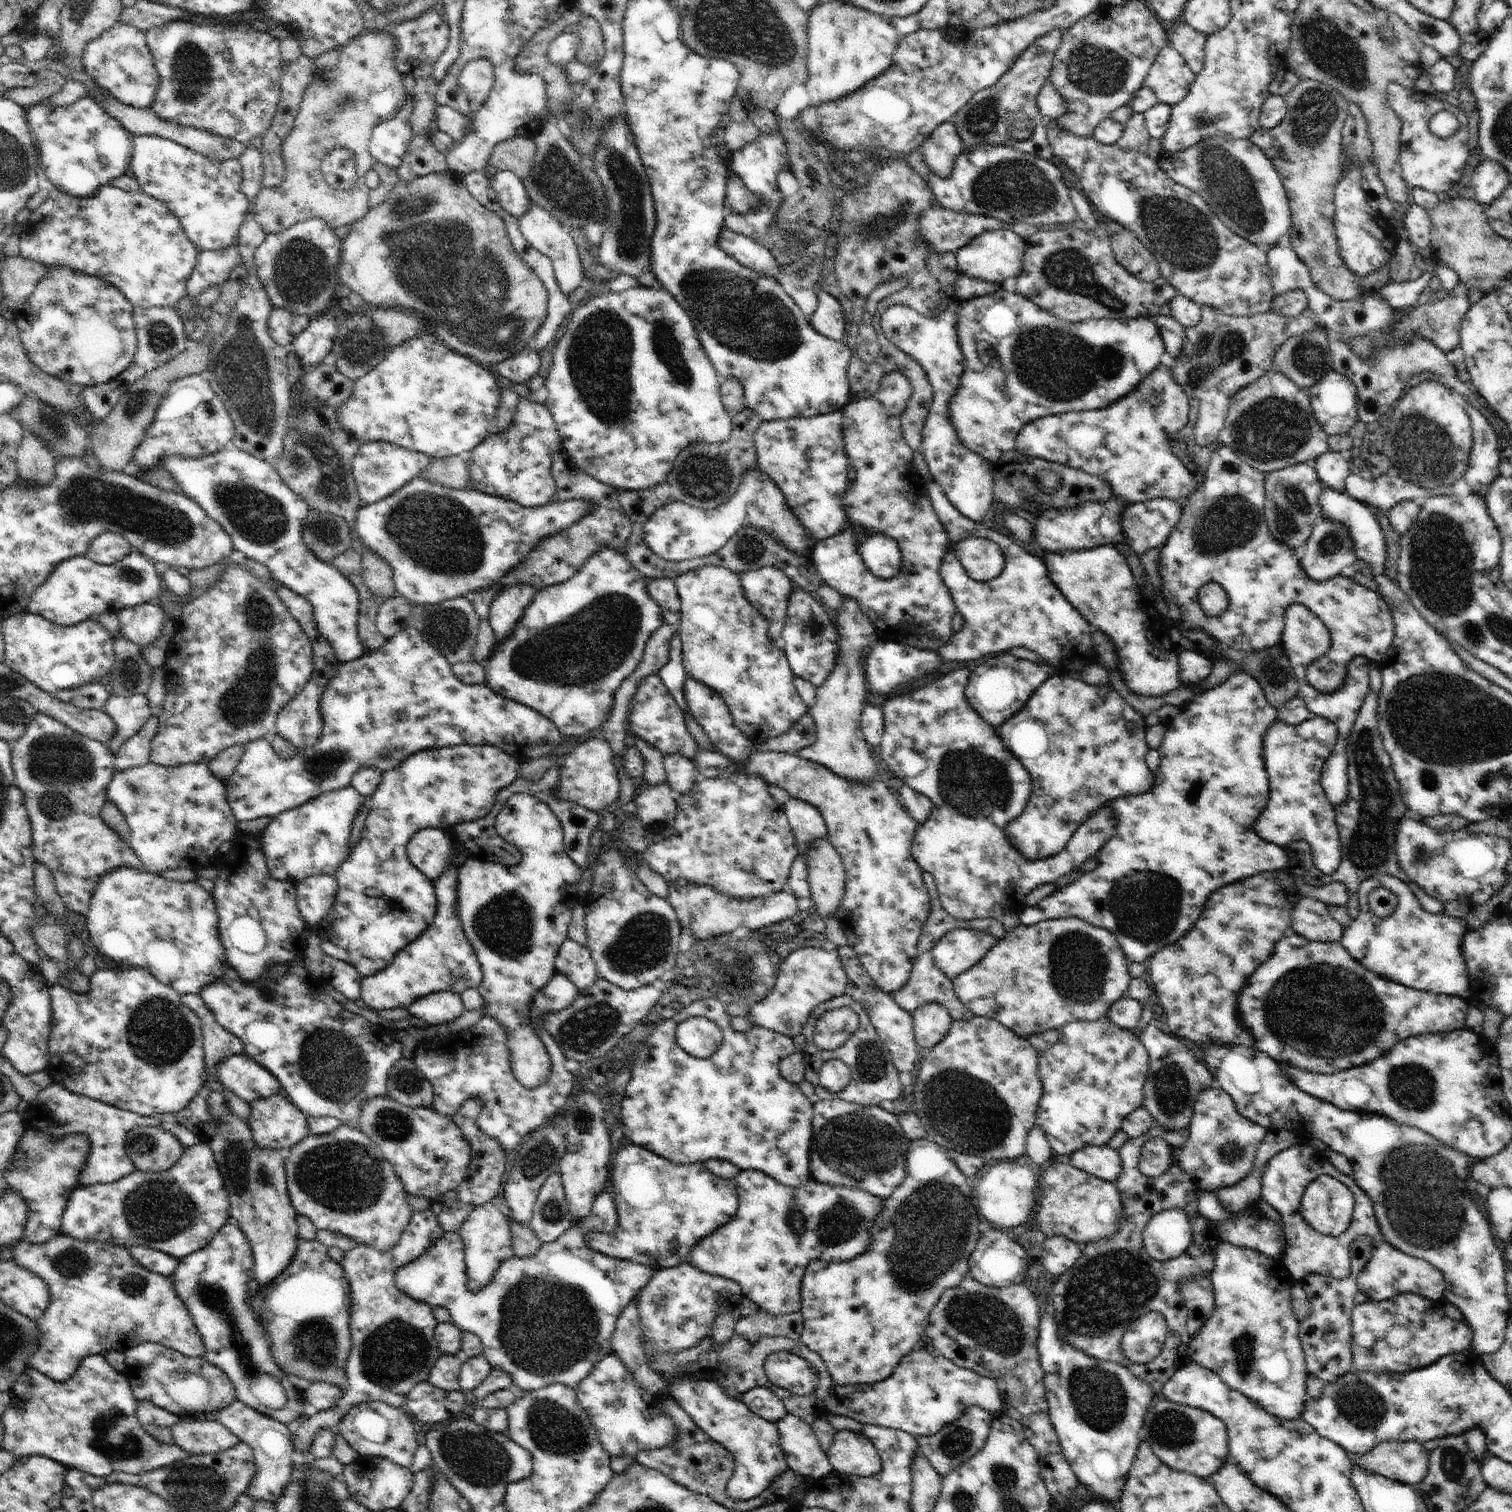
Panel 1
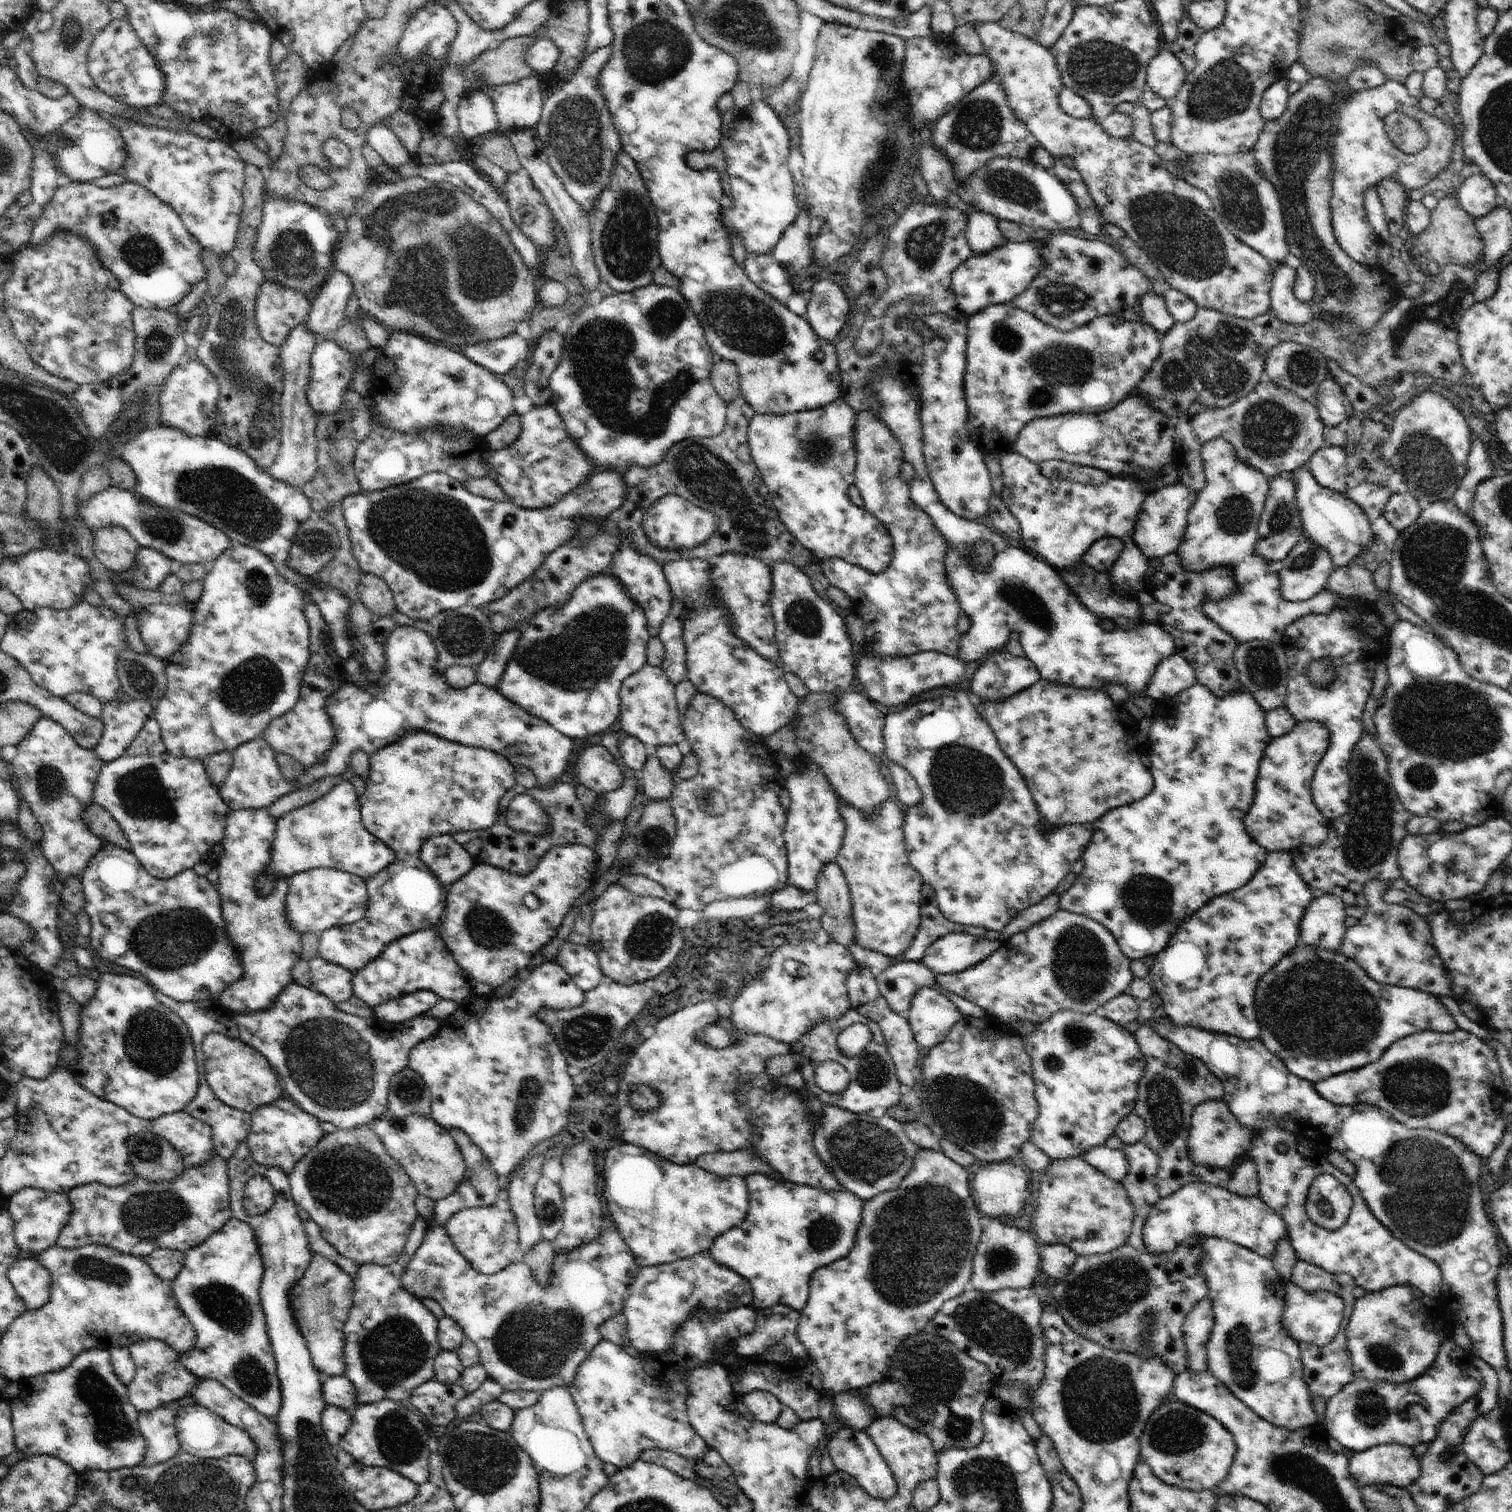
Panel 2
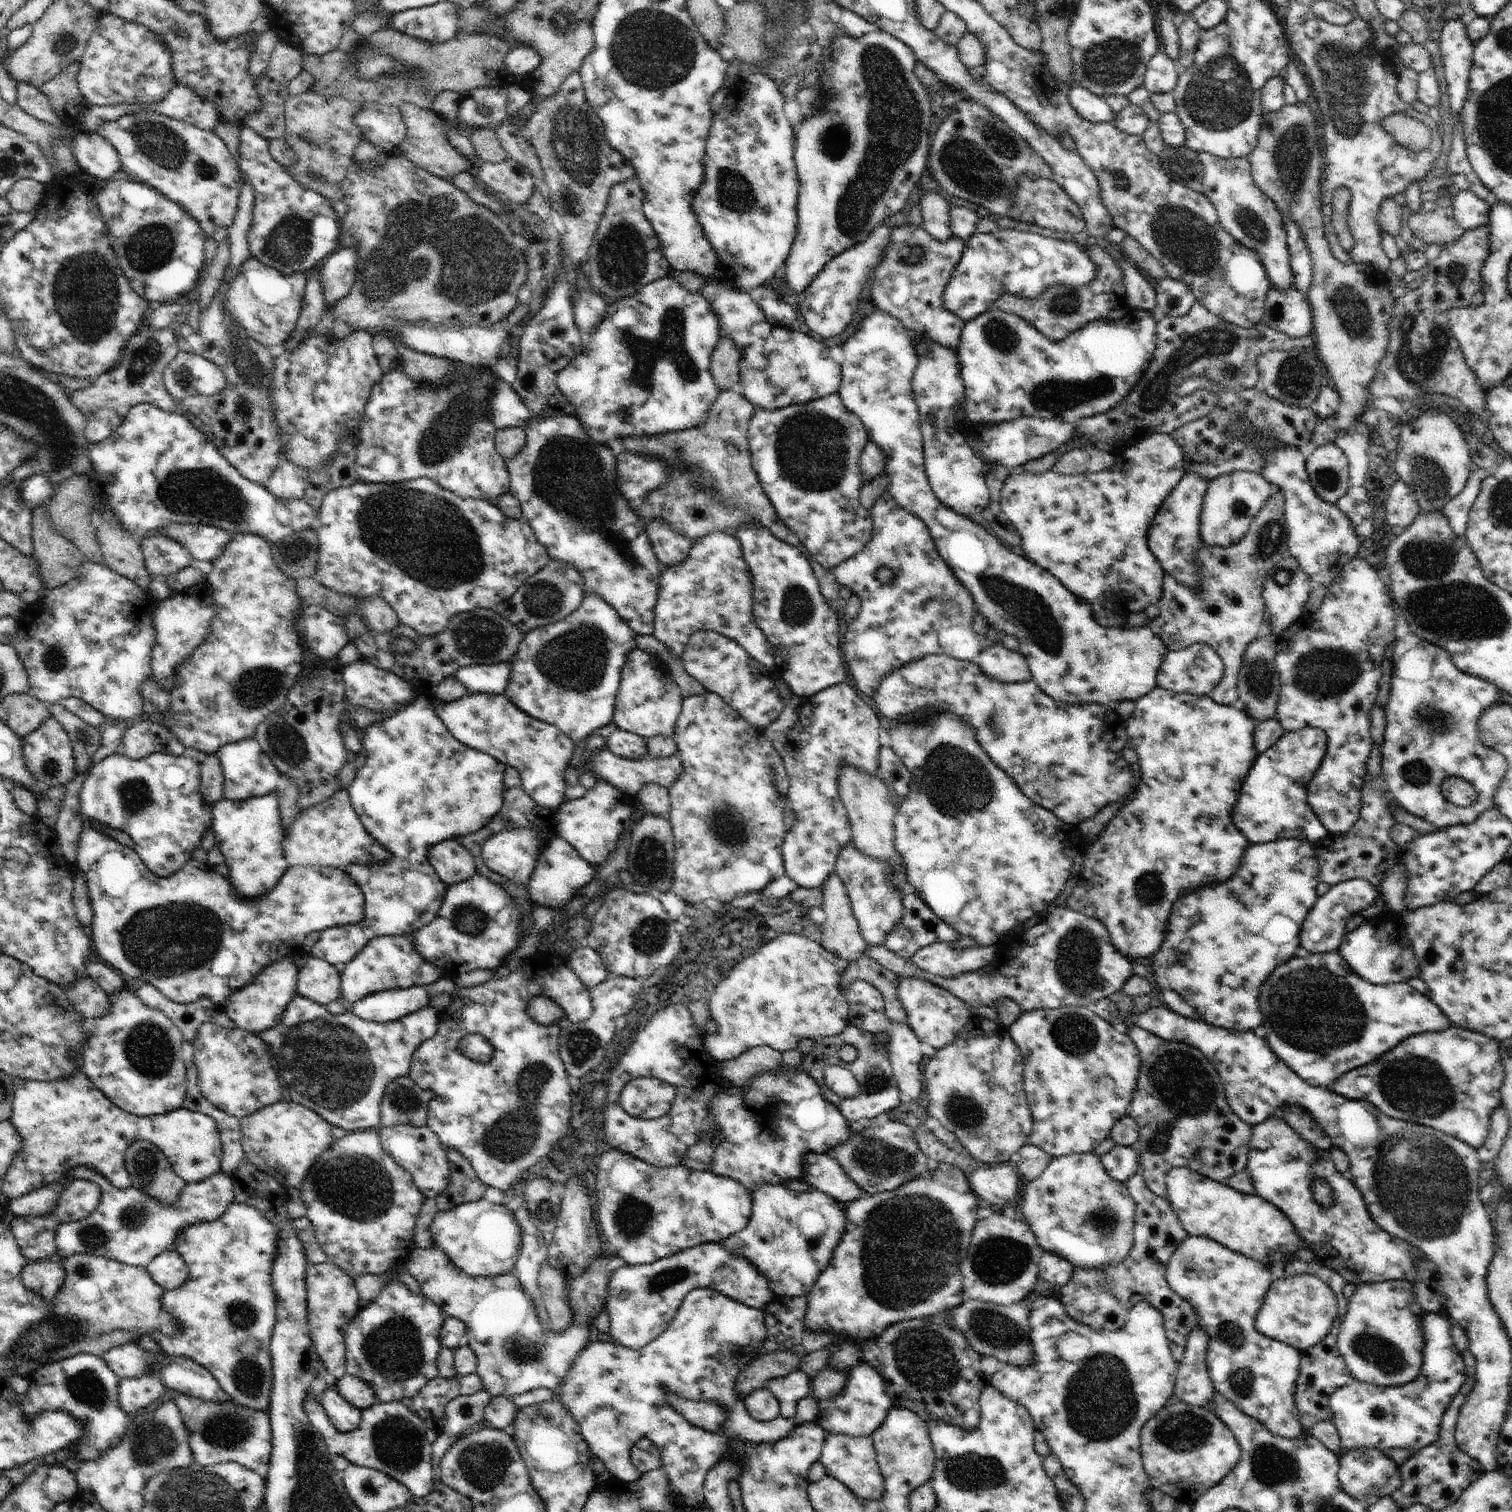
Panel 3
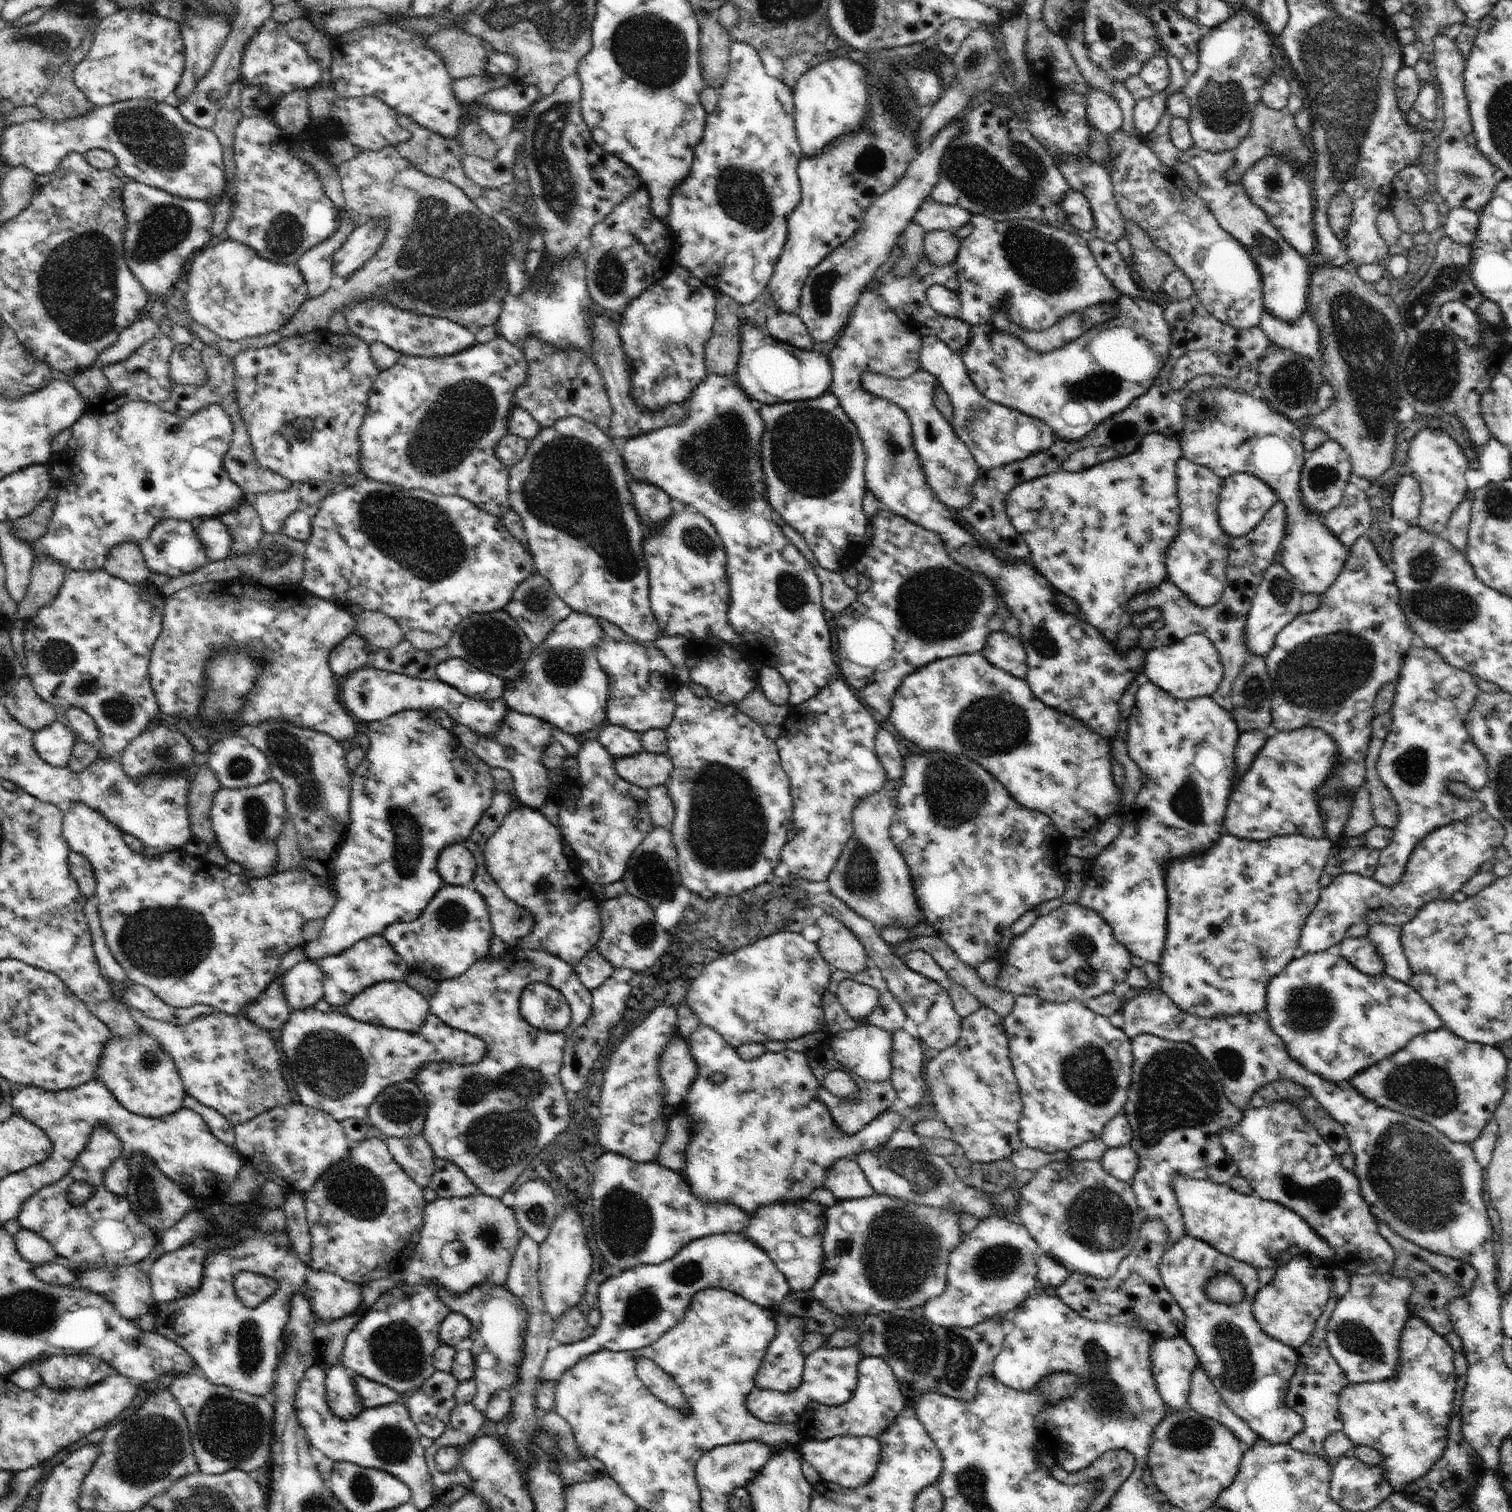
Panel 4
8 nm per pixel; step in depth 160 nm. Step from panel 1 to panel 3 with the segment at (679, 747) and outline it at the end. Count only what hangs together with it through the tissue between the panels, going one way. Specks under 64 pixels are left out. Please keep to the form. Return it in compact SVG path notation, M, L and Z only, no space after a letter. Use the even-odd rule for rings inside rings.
M635 649L620 670L620 688L616 692L613 722L618 729L648 739L654 736L674 737L676 720L681 712L682 694L670 677L667 666L656 656Z

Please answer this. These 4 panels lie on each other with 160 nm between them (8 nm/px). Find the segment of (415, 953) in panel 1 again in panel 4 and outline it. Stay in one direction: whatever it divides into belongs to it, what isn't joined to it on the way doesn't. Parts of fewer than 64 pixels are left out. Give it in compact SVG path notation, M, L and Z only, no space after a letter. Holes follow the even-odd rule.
M384 935L359 940L352 948L344 950L342 954L326 956L326 958L318 960L318 966L322 968L320 972L322 972L322 978L324 978L322 986L324 996L322 998L331 1006L346 1006L354 996L358 996L360 992L364 992L366 988L370 988L372 984L378 984L378 982L404 982L411 972L410 968L406 966L406 962L388 944Z

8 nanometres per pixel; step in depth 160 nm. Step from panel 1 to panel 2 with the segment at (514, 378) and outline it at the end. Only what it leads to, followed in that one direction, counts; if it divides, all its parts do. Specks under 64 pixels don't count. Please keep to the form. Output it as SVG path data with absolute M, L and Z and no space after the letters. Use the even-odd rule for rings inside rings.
M516 333L492 342L462 343L457 350L478 366L500 375L510 372L520 360L526 361L528 348L528 342Z

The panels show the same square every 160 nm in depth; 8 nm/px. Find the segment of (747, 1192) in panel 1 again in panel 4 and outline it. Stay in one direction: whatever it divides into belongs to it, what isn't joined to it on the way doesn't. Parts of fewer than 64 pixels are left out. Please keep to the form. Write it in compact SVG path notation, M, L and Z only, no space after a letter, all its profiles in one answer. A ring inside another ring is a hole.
M808 1199L760 1206L758 1212L750 1217L750 1224L745 1230L746 1238L768 1254L778 1270L784 1274L791 1292L813 1289L820 1277L824 1260L822 1240L826 1210L815 1199Z

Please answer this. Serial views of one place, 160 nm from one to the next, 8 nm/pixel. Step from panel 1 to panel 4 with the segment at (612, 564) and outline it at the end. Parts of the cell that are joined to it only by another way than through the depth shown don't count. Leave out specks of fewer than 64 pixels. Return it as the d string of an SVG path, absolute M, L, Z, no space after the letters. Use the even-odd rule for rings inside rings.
M573 611L535 648L524 665L524 676L508 682L503 700L508 709L531 715L578 736L590 732L606 719L608 676L596 660L596 646L605 638L598 617Z

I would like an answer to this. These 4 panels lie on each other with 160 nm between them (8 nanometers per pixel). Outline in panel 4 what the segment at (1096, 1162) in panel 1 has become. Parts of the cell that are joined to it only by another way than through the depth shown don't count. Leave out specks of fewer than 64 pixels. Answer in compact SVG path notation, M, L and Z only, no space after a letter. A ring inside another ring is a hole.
M1129 1145L1108 1149L1099 1162L1107 1174L1126 1183L1131 1183L1139 1168L1139 1157Z

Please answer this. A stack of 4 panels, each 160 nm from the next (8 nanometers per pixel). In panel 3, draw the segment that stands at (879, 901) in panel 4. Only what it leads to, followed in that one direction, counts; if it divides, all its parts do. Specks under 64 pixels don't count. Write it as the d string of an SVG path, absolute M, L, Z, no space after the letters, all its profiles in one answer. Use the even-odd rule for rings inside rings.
M844 766L840 770L839 792L852 828L850 844L870 858L888 860L894 866L892 868L894 872L890 878L894 888L898 888L905 895L914 892L914 888L908 883L906 864L894 845L894 818L898 810L891 802L888 786L878 776L870 776L866 772L858 772L858 768Z

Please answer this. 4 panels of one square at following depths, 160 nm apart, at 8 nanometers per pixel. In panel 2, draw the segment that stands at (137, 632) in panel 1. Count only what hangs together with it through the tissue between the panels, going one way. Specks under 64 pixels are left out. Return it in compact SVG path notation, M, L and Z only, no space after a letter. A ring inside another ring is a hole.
M192 604L187 608L174 605L148 605L135 615L138 630L151 655L166 660L177 651L186 638L192 624Z

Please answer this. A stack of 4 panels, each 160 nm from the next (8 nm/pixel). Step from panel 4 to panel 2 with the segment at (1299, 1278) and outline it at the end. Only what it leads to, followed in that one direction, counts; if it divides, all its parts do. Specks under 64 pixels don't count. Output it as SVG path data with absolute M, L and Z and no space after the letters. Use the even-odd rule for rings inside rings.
M1292 1281L1285 1284L1285 1311L1283 1329L1286 1329L1298 1342L1326 1346L1339 1331L1344 1315L1344 1301L1328 1291L1304 1292Z

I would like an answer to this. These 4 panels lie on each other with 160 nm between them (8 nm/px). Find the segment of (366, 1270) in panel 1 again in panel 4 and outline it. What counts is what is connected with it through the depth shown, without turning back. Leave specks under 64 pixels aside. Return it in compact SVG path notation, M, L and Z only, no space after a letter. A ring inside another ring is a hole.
M401 1285L384 1292L364 1317L352 1328L345 1339L340 1363L351 1374L358 1374L374 1380L383 1386L396 1390L398 1394L407 1397L420 1389L420 1386L437 1371L432 1364L436 1348L440 1346L439 1331L444 1318L450 1313L450 1308L440 1300L440 1296L432 1288L424 1285Z

